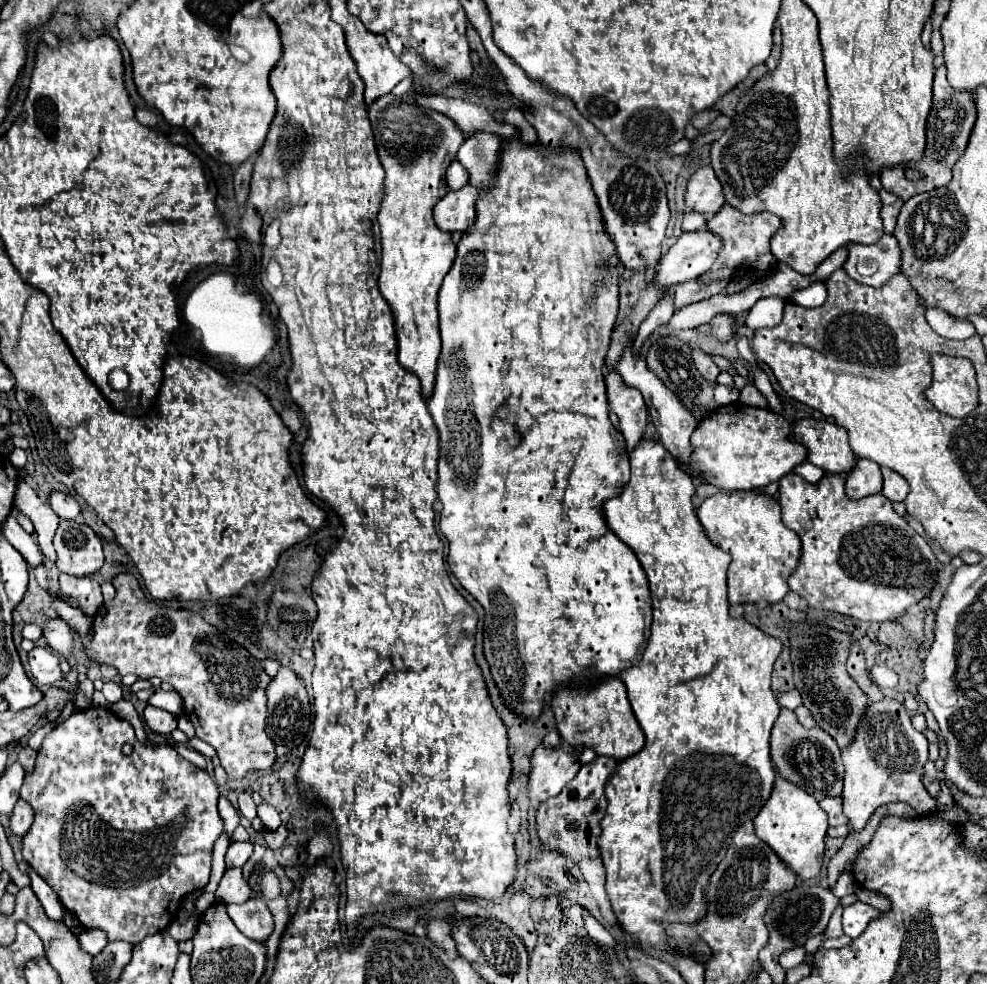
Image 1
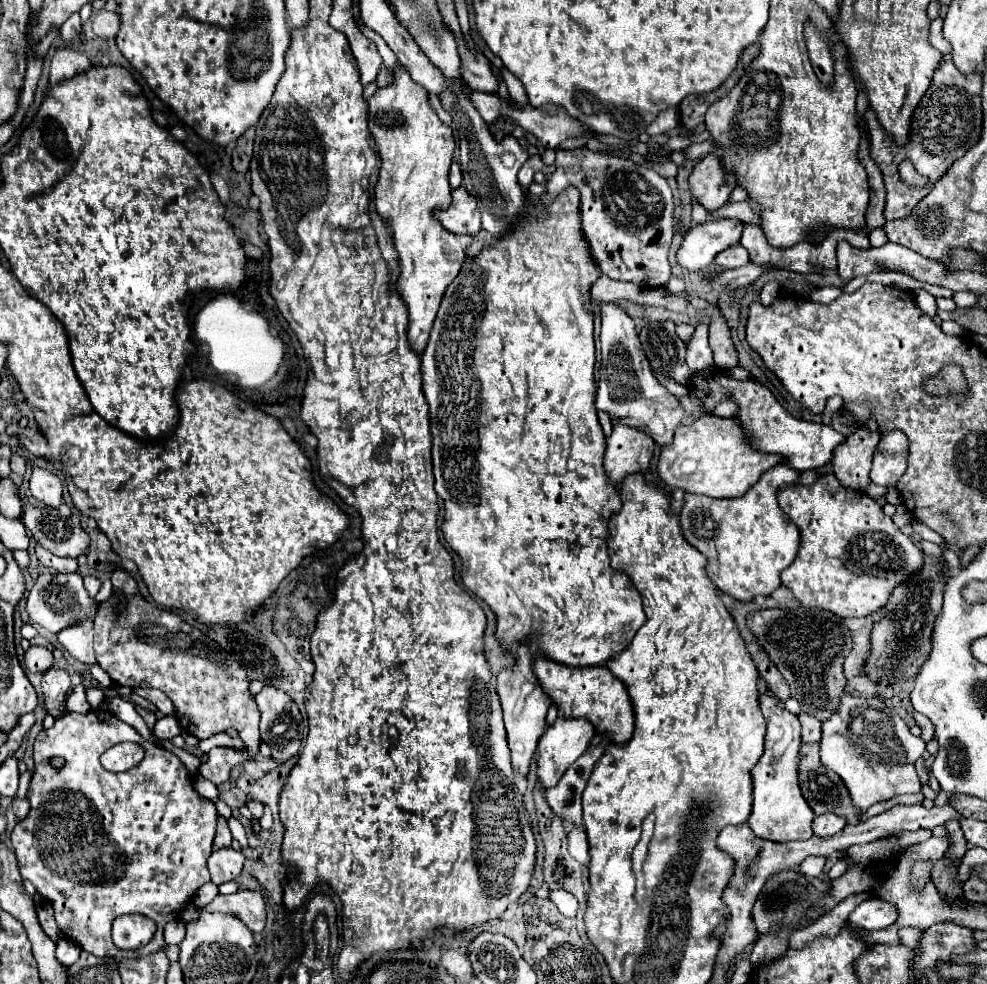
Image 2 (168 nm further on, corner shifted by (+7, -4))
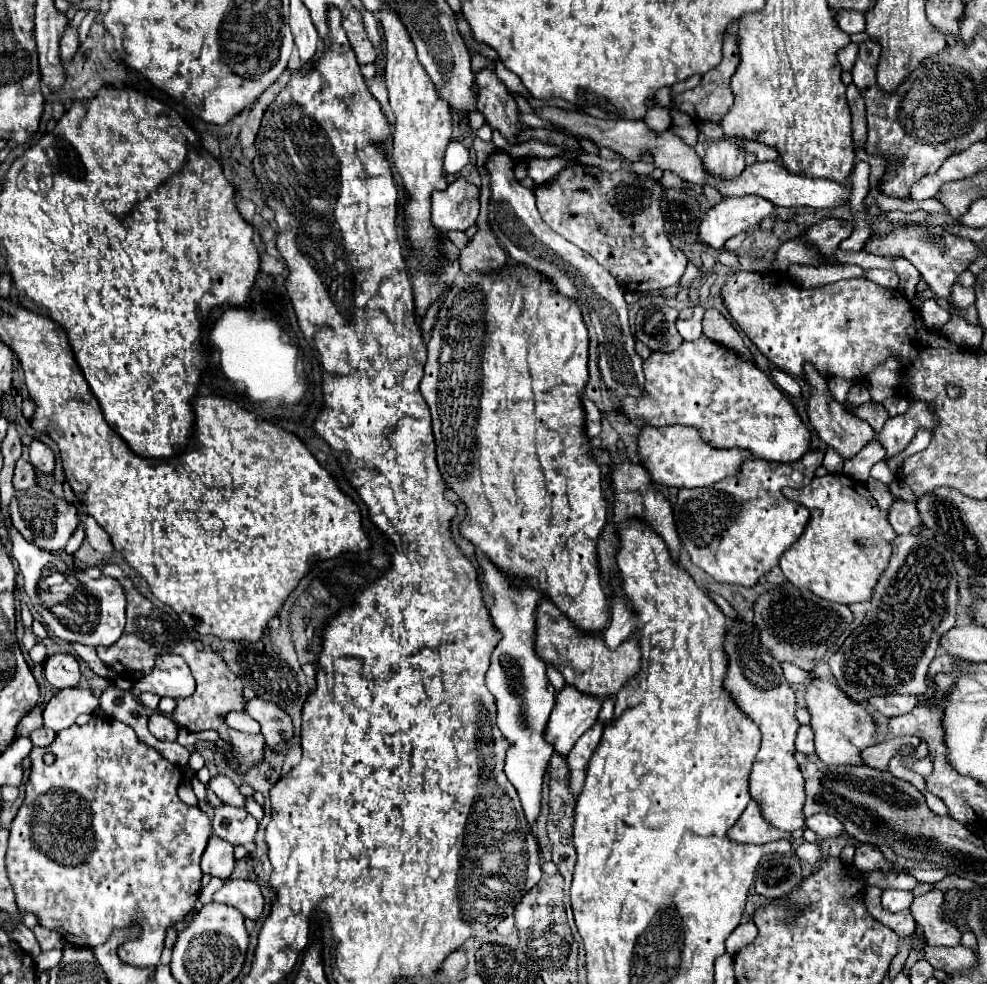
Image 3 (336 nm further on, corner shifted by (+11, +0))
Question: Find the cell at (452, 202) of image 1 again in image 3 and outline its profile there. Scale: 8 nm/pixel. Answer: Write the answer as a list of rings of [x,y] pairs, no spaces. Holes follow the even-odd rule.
[[[462,178],[454,180],[446,190],[432,194],[432,224],[442,232],[474,226],[478,210],[478,188]]]

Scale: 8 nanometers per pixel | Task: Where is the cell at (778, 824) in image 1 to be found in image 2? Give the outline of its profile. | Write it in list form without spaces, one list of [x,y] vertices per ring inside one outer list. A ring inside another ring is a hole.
[[[766,686],[760,690],[760,710],[766,718],[766,742],[764,754],[752,768],[752,814],[748,824],[756,832],[756,836],[776,842],[790,842],[790,840],[808,840],[812,832],[814,812],[808,806],[806,798],[802,796],[800,782],[798,782],[798,752],[800,752],[800,720],[798,716],[790,714],[788,710],[778,706],[776,694]]]

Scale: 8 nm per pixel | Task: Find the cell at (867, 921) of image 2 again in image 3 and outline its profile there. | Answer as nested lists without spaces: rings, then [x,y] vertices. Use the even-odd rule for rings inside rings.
[[[884,890],[882,892],[882,908],[888,912],[900,912],[910,908],[912,904],[912,892],[904,892],[904,890]]]

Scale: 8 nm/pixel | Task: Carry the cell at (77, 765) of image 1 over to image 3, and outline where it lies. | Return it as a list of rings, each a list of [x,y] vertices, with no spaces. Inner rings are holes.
[[[92,714],[88,724],[84,724],[84,726],[72,724],[70,728],[56,732],[56,738],[50,746],[46,746],[46,748],[34,746],[30,752],[30,760],[32,760],[32,770],[30,770],[30,776],[26,782],[26,798],[24,798],[24,802],[12,822],[10,846],[8,846],[8,854],[6,854],[6,870],[8,870],[8,878],[10,878],[14,892],[16,892],[16,904],[20,908],[20,912],[22,914],[34,912],[38,916],[40,926],[58,932],[68,944],[82,946],[82,948],[96,948],[96,946],[104,944],[108,940],[112,928],[138,924],[142,928],[140,936],[136,940],[122,944],[118,948],[118,956],[120,956],[120,960],[134,964],[134,966],[156,968],[160,962],[162,948],[164,948],[166,928],[174,922],[184,920],[186,914],[192,910],[192,904],[198,900],[200,880],[202,880],[200,856],[206,850],[206,844],[212,836],[212,824],[210,824],[210,818],[206,816],[206,812],[202,812],[202,808],[198,808],[198,806],[188,806],[178,798],[182,770],[176,764],[168,762],[164,756],[160,756],[154,748],[142,744],[136,738],[134,730],[128,728],[128,724],[116,722],[110,716],[98,716],[98,714]],[[46,752],[56,754],[56,762],[52,766],[46,766],[42,760],[42,756]]]

